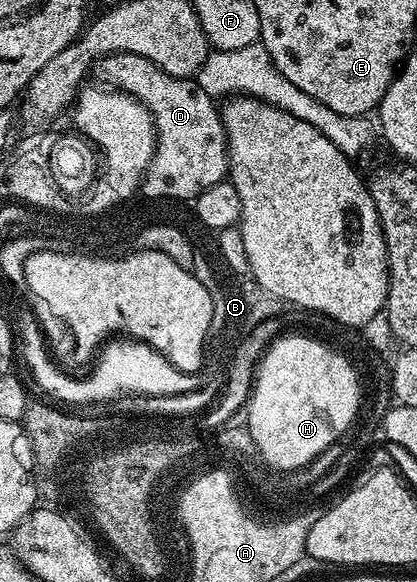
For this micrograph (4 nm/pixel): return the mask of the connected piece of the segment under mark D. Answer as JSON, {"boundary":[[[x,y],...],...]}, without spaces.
{"boundary":[[[133,54],[105,55],[97,62],[100,83],[125,94],[131,94],[144,106],[155,122],[155,154],[151,163],[147,165],[147,172],[143,175],[141,194],[155,200],[193,200],[205,188],[213,188],[213,184],[224,181],[228,177],[227,169],[227,137],[223,127],[223,116],[216,99],[211,98],[194,81],[178,78],[163,71],[155,63],[151,63],[145,56]]]}

